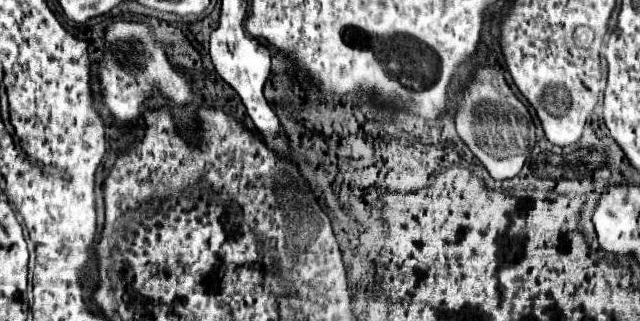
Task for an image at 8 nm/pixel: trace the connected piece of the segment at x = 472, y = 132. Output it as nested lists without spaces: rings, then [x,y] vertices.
[[[477,68],[455,108],[455,126],[459,138],[481,160],[493,180],[515,178],[521,172],[529,150],[537,144],[537,128],[527,106],[511,92],[503,74],[495,68]]]

